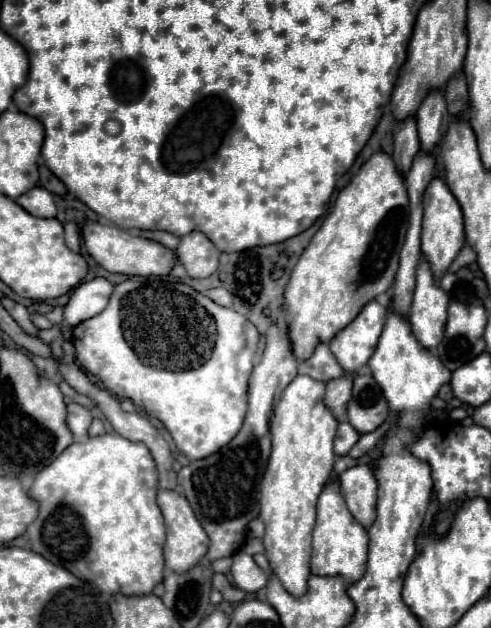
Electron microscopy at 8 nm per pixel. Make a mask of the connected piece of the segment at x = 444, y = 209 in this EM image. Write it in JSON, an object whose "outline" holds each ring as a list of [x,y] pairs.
{"outline":[[[434,176],[424,192],[424,220],[422,220],[422,256],[430,262],[436,278],[440,278],[460,248],[464,246],[464,220],[462,220],[462,210],[454,194],[450,192],[448,184],[444,178]]]}

